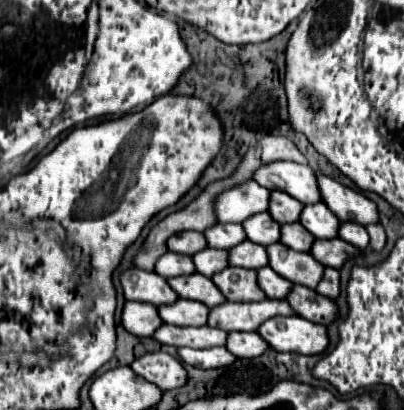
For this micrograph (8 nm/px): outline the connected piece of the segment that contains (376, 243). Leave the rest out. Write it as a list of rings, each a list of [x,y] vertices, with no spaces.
[[[371,224],[367,226],[367,232],[371,236],[371,250],[375,252],[381,252],[383,246],[385,246],[385,230],[381,224]]]

